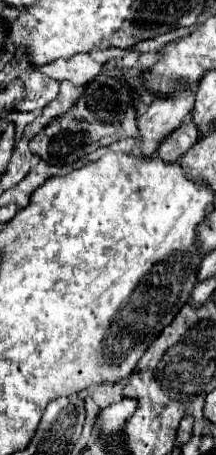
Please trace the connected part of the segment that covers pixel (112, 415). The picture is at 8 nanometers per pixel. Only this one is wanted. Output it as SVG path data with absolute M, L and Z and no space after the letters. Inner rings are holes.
M122 397L122 401L100 409L96 435L100 433L104 433L106 437L116 435L120 429L124 429L124 421L128 421L128 417L132 417L134 411L136 411L136 401L132 401L130 397Z

